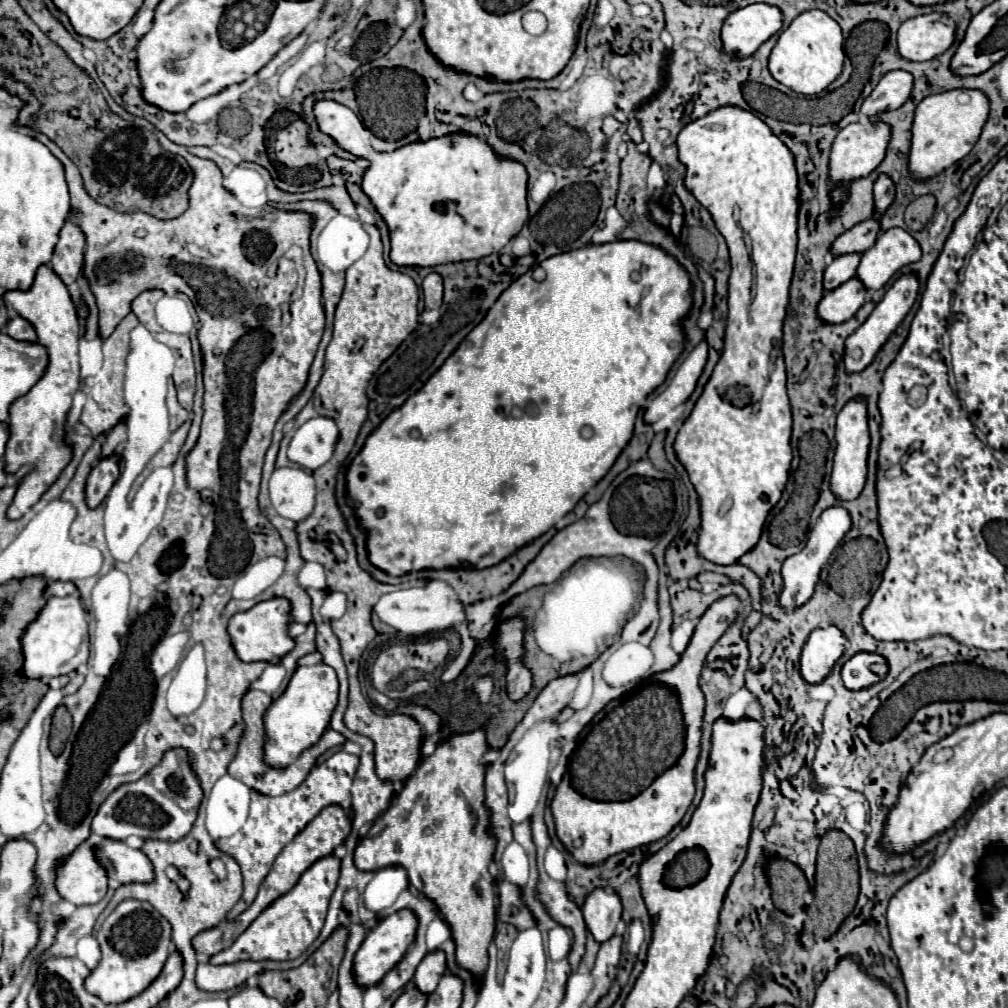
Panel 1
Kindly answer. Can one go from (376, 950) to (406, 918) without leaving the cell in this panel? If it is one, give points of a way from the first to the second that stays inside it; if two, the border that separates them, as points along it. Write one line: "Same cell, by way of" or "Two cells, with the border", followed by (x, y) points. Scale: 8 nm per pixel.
Same cell, by way of (375, 949)

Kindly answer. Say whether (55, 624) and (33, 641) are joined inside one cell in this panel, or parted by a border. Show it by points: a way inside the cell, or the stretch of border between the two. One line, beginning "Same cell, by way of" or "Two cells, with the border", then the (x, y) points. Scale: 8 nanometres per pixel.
Same cell, by way of (44, 638)

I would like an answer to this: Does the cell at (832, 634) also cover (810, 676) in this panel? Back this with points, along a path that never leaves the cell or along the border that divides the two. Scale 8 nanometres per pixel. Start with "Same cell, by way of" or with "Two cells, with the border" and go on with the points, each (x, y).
Same cell, by way of (811, 676)

